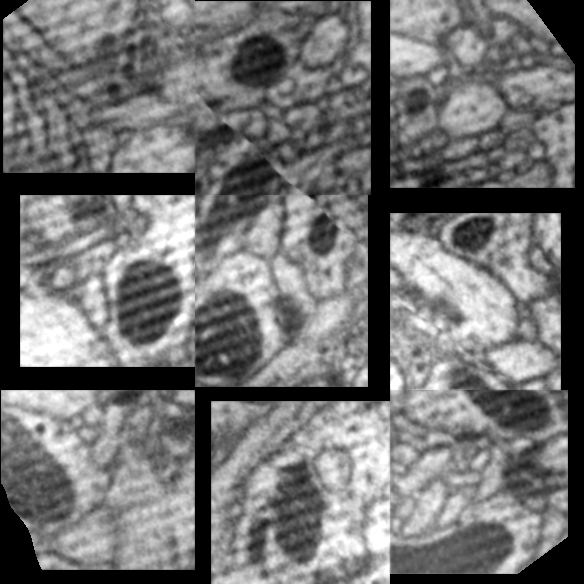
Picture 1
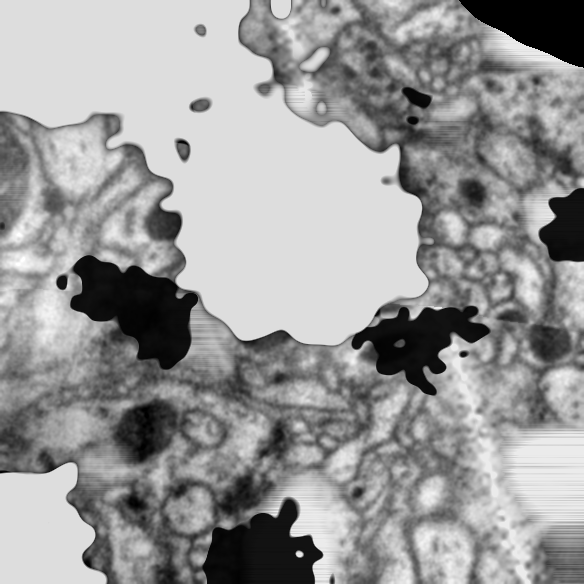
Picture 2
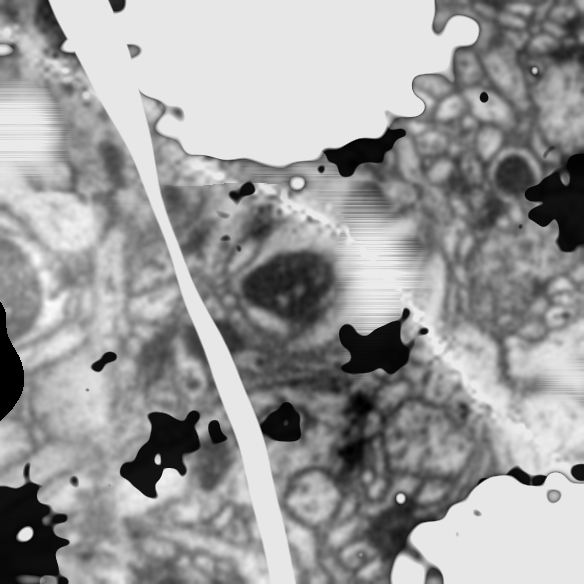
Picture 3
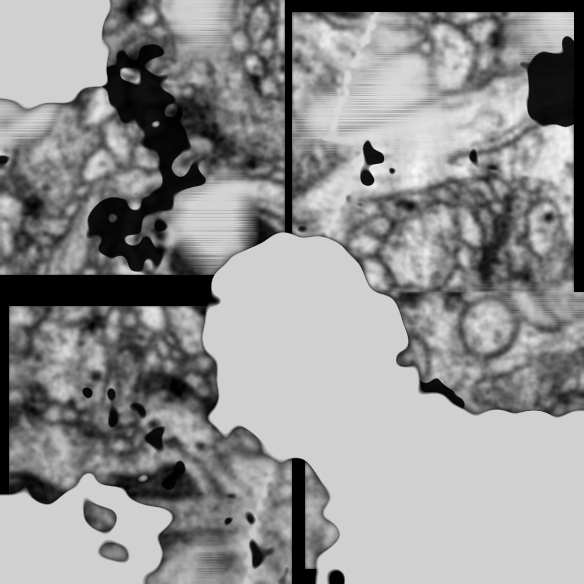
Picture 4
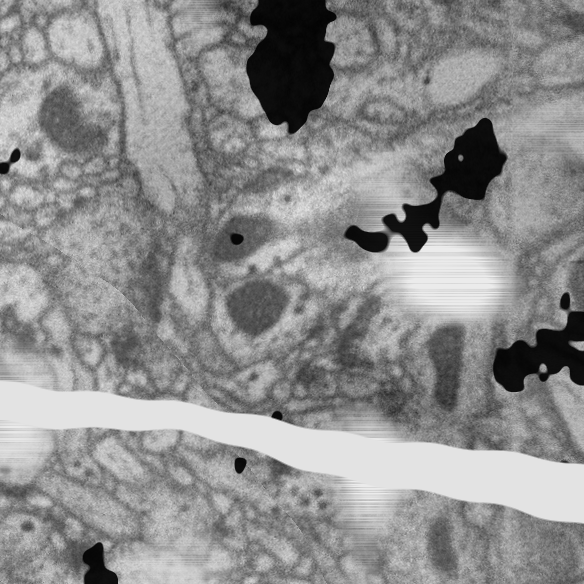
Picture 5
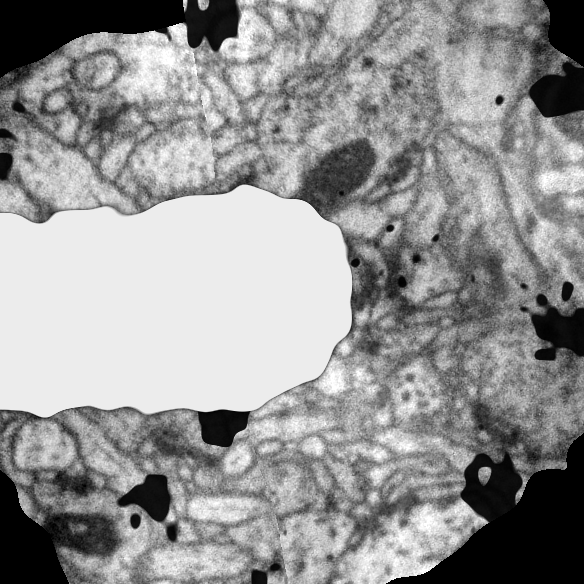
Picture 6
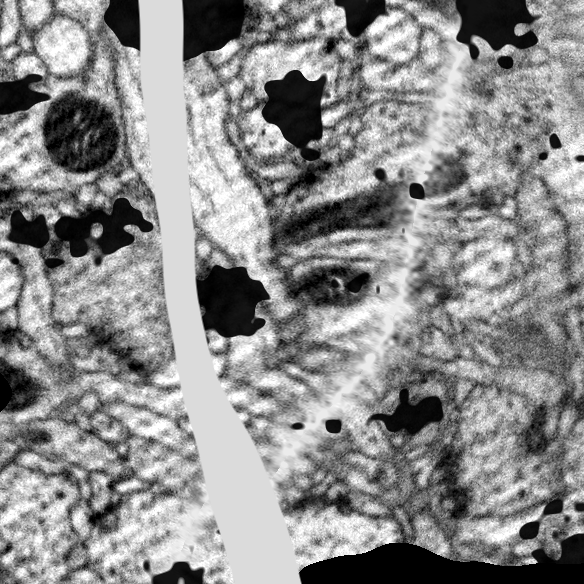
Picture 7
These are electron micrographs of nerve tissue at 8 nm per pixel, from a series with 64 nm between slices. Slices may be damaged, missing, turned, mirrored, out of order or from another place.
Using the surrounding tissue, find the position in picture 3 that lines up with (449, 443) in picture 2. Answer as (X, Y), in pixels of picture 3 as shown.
(497, 308)

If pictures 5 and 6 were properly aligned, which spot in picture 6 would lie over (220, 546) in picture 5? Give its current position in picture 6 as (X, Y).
(331, 483)

